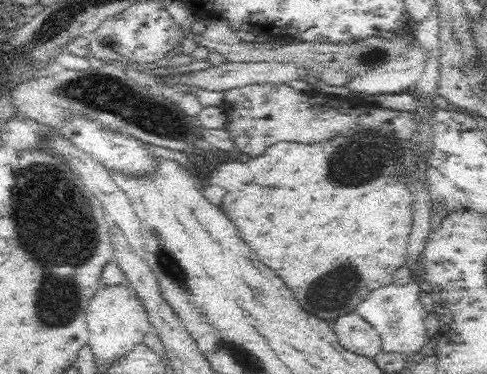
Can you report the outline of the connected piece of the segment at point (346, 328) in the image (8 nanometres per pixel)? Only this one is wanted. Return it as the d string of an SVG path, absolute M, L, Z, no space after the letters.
M341 314L335 322L335 332L347 350L371 358L382 352L381 336L361 315Z

